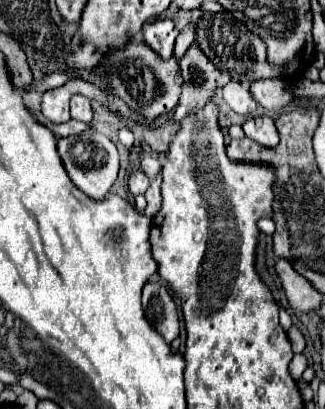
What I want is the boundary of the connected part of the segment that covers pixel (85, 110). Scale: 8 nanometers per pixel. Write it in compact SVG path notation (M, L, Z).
M72 96L70 100L70 112L74 120L80 122L92 122L92 106L90 100L84 96Z

